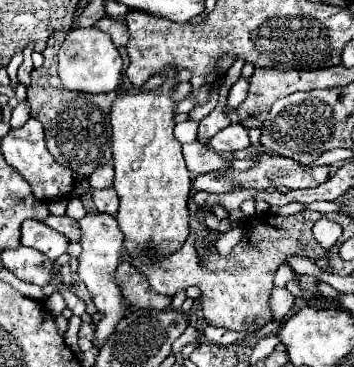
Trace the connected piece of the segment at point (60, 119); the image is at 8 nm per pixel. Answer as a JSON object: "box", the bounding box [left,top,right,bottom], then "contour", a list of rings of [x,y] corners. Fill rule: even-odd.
{"box":[26,31,116,177],"contour":[[[68,31],[52,33],[46,49],[42,51],[44,63],[34,69],[30,75],[30,85],[26,87],[28,103],[32,107],[32,117],[36,117],[44,125],[46,145],[56,163],[70,167],[74,173],[88,177],[96,167],[112,161],[112,125],[110,125],[110,105],[116,99],[116,91],[112,93],[74,93],[66,91],[58,77],[58,49],[66,39]]]}

